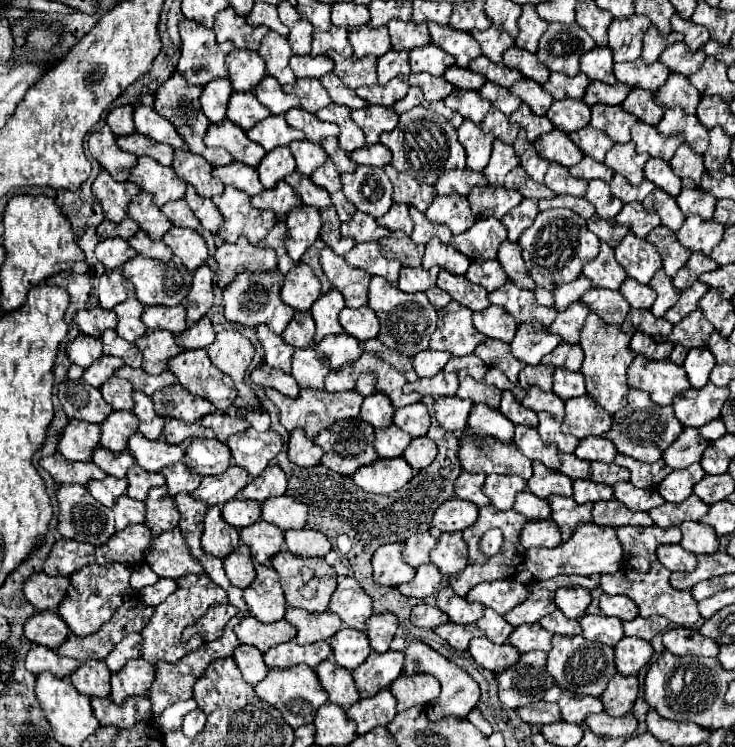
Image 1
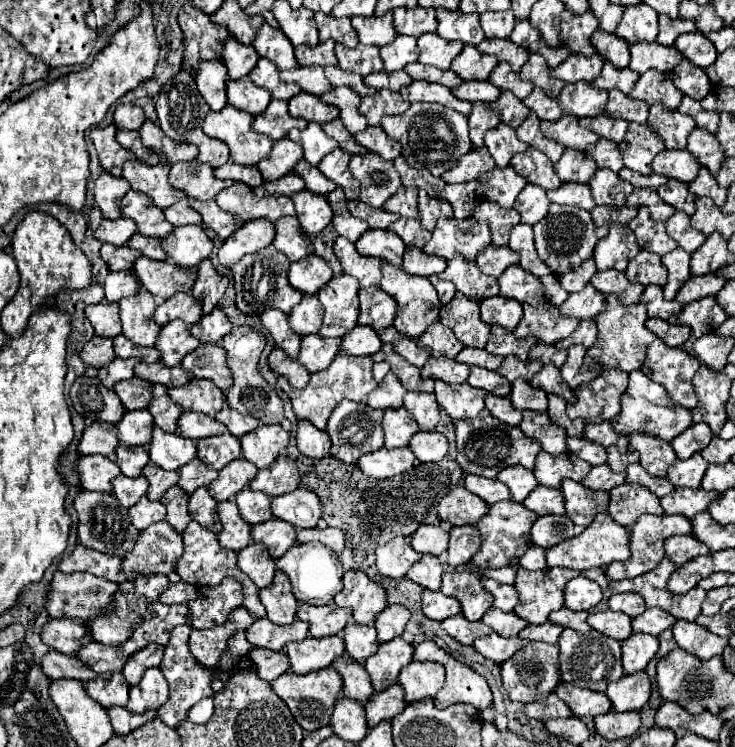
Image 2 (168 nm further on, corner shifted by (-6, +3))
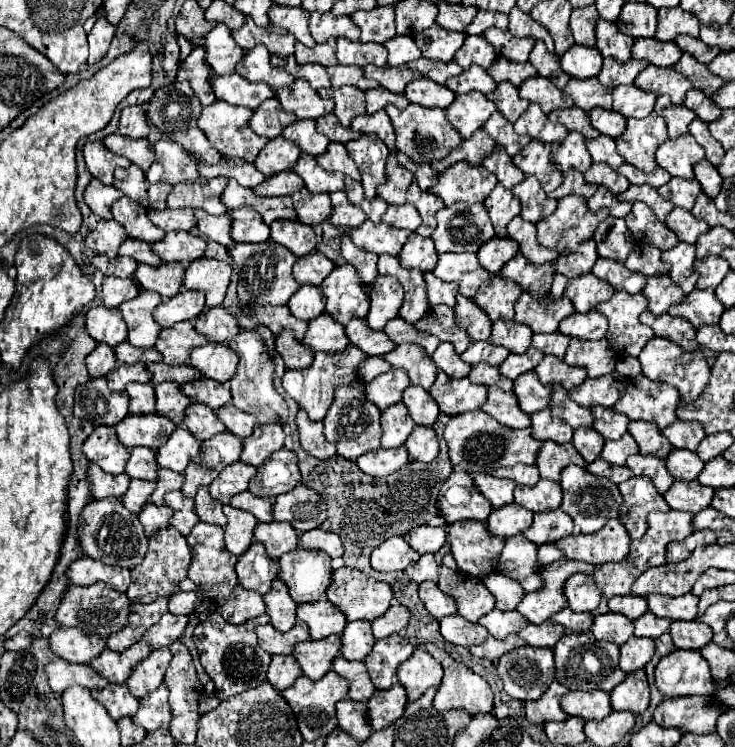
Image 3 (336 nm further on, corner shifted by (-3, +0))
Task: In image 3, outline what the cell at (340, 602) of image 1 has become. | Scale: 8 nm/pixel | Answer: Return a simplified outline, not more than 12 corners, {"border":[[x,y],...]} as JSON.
{"border":[[350,567],[334,571],[328,601],[348,621],[388,611],[390,585]]}

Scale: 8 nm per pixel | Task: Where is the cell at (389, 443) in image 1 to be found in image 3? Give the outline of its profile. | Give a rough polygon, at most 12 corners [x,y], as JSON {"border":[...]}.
{"border":[[404,403],[382,411],[382,449],[404,445],[416,423]]}

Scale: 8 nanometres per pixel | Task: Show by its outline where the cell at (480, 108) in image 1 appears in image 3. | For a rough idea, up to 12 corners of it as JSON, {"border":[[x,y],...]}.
{"border":[[480,67],[448,79],[446,87],[456,95],[496,89],[494,79]]}

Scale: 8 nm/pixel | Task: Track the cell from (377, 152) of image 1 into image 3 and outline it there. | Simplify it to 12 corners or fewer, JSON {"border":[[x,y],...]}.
{"border":[[386,111],[360,115],[352,131],[376,133],[388,149],[394,149],[396,135]]}

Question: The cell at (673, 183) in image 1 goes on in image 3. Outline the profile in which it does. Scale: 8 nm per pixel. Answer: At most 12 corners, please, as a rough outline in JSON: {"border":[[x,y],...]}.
{"border":[[690,133],[662,143],[656,163],[672,177],[694,179],[704,151]]}

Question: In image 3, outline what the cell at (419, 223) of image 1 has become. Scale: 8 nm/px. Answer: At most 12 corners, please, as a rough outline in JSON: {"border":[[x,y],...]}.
{"border":[[408,189],[408,201],[418,209],[422,225],[434,229],[434,215],[444,207],[434,193]]}

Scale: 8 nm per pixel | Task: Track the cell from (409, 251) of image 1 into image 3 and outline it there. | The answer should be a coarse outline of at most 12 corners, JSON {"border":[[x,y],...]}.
{"border":[[410,203],[388,207],[382,221],[416,231],[422,223]]}

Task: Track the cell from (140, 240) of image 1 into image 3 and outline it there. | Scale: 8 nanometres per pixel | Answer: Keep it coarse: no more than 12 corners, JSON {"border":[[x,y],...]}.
{"border":[[126,239],[120,257],[160,267],[162,259],[150,249],[150,243]]}

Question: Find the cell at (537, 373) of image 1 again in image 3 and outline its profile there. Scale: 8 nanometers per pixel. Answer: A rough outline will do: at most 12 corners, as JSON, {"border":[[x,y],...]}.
{"border":[[536,333],[532,347],[562,359],[568,347],[566,335]]}

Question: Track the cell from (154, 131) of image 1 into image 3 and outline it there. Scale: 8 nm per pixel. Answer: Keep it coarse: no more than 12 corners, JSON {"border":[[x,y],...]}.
{"border":[[170,139],[154,143],[150,183],[196,181],[198,165]]}

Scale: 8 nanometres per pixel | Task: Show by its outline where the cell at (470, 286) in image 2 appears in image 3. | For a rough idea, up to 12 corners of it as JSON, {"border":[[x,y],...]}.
{"border":[[442,253],[434,275],[474,297],[490,275],[474,253]]}

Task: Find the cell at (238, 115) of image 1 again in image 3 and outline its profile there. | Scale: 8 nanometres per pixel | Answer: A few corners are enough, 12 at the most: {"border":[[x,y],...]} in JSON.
{"border":[[238,73],[210,83],[220,101],[252,111],[274,91]]}

